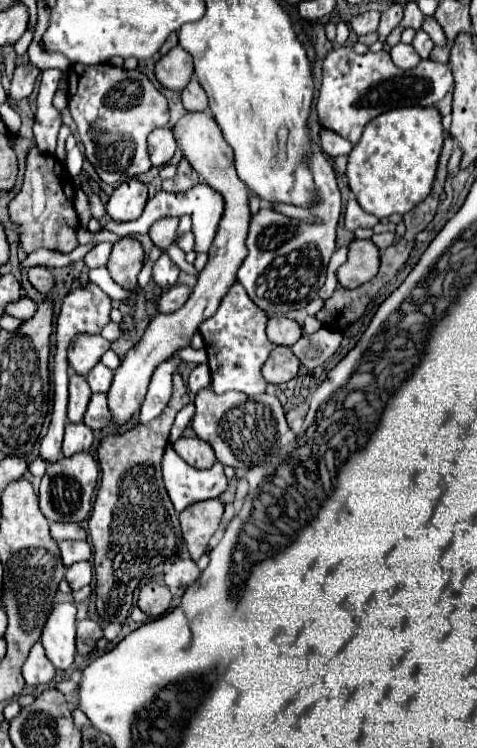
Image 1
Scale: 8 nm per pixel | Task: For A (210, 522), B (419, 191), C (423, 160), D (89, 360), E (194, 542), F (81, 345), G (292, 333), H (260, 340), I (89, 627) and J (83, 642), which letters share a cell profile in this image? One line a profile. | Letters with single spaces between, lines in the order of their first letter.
A E
B C
D F
G
H
I J

